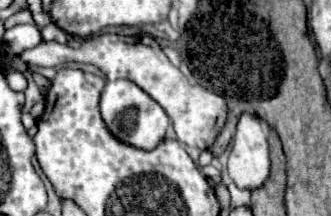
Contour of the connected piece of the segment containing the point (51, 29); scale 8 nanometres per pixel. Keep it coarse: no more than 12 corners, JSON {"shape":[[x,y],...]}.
{"shape":[[51,22],[42,29],[43,40],[68,41],[68,34]]}

